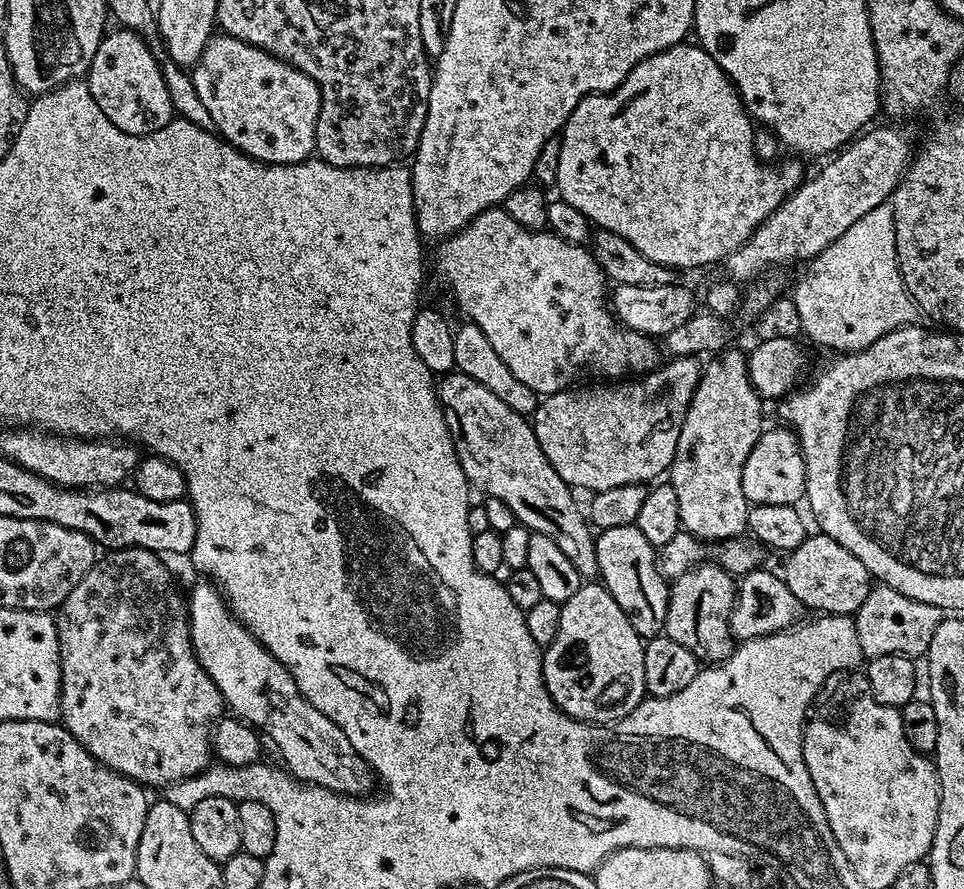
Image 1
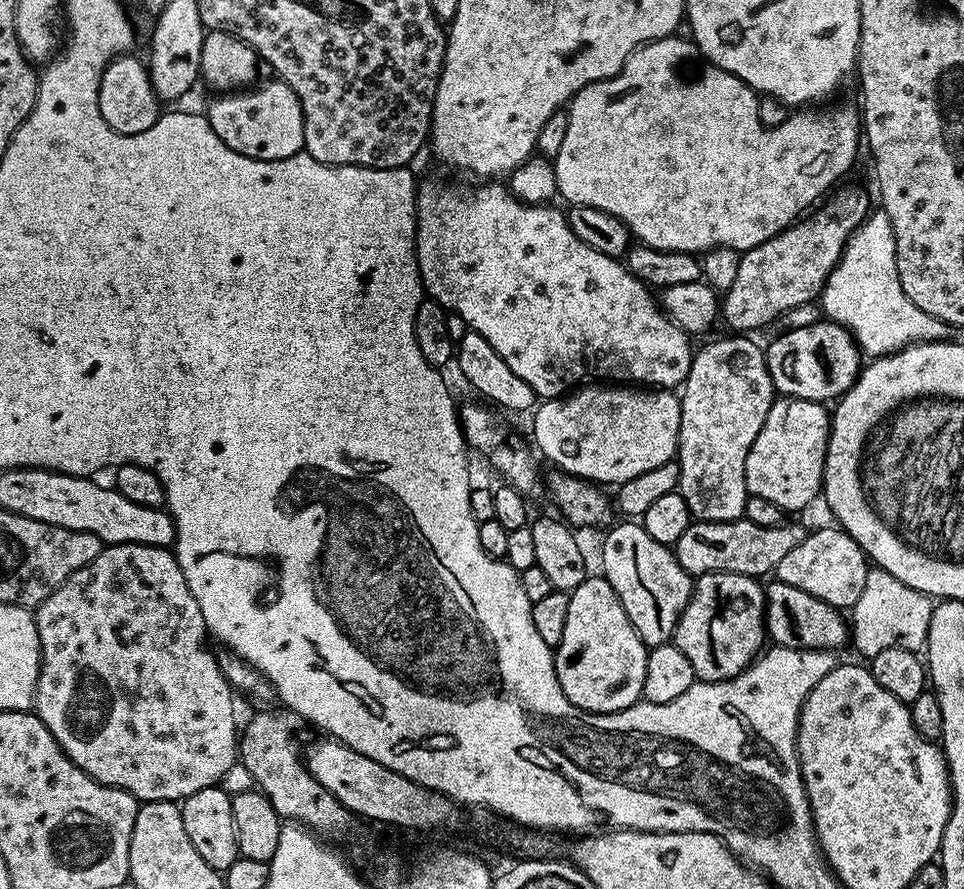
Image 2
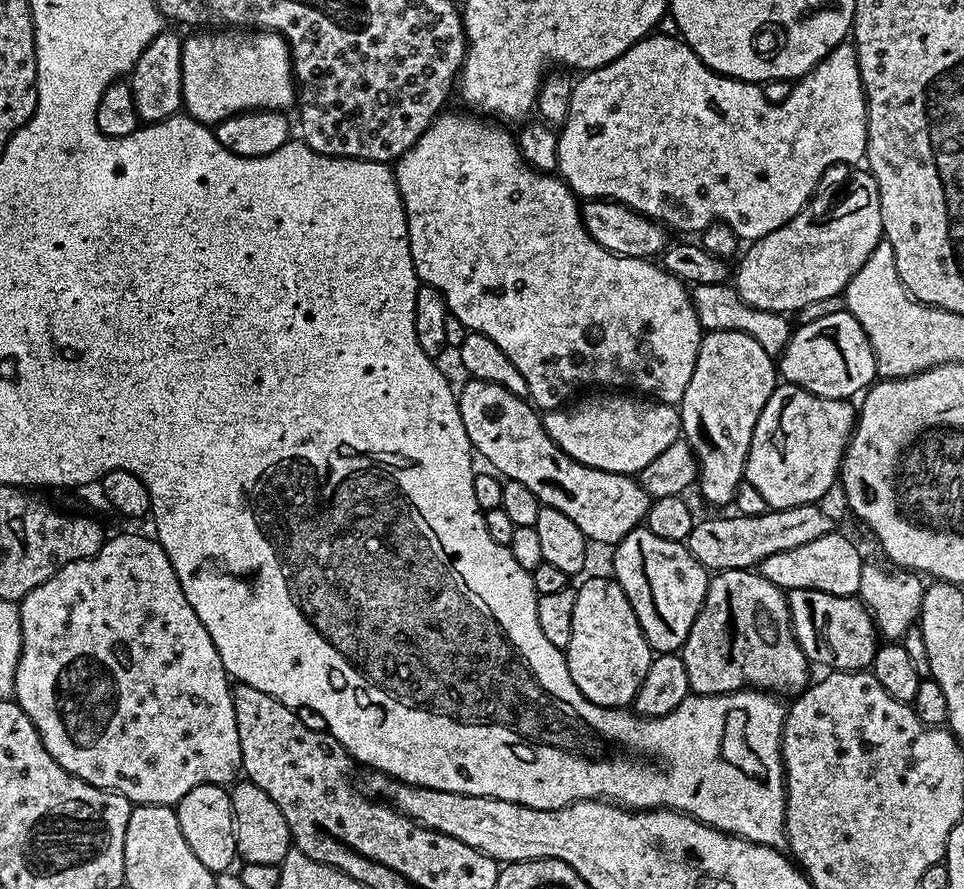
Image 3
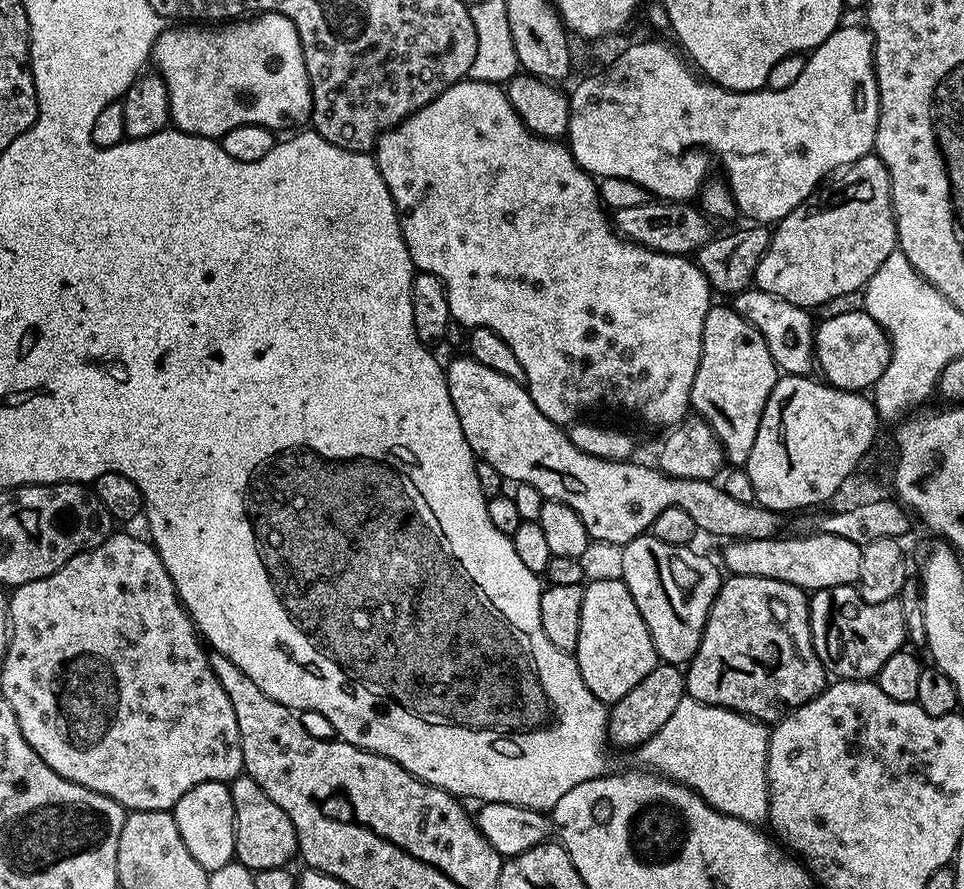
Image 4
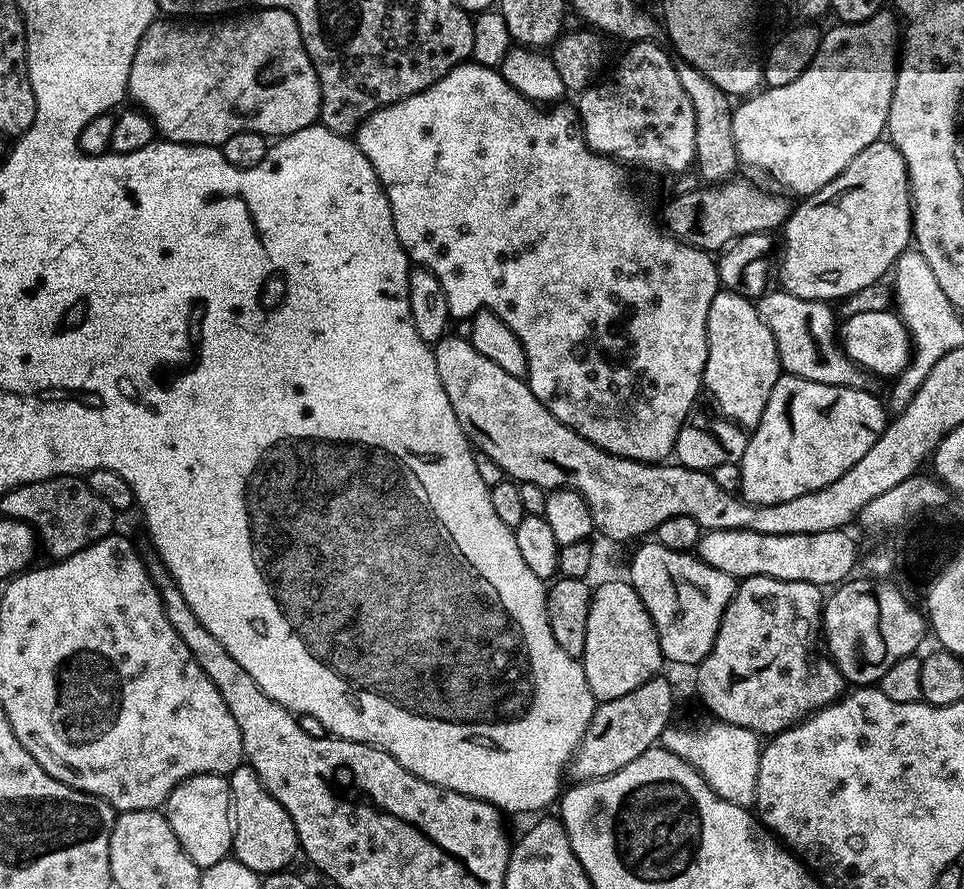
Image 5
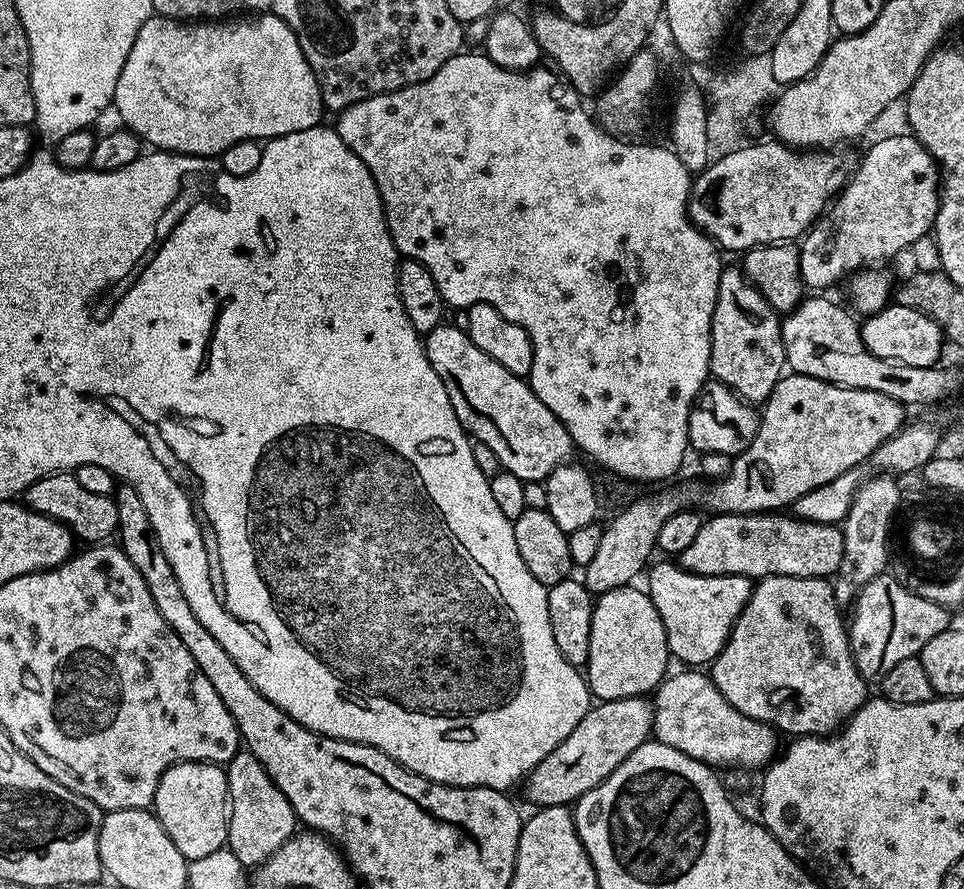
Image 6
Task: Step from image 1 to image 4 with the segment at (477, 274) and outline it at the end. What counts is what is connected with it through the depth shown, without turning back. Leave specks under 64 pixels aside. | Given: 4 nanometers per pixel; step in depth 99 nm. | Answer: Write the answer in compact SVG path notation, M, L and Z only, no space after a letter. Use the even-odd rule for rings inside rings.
M467 78L459 80L454 86L442 90L442 94L438 94L438 98L434 98L426 106L422 106L422 110L418 110L404 120L401 120L395 128L389 128L387 132L383 132L380 139L376 142L374 159L378 170L382 174L382 178L386 182L386 186L390 190L390 198L394 202L396 213L400 219L400 233L406 242L406 250L410 250L410 258L413 265L419 271L434 274L442 281L446 290L448 305L450 306L450 314L455 323L465 324L465 329L468 330L473 328L489 328L490 330L494 330L494 334L498 334L502 338L502 342L506 342L506 346L510 346L510 350L514 350L514 354L518 358L518 363L522 366L522 370L526 370L526 387L530 398L534 402L534 406L538 406L538 410L542 410L542 414L546 414L546 418L550 418L558 425L568 426L573 422L579 421L581 419L580 412L586 411L587 408L625 408L630 415L637 416L638 419L645 420L648 424L675 426L689 415L694 374L698 374L698 362L700 361L700 351L702 350L702 326L706 322L708 309L713 303L712 296L714 297L713 289L708 287L708 279L702 274L702 270L697 266L695 259L688 256L675 256L674 254L666 254L665 252L655 252L649 248L643 248L642 245L636 244L632 240L626 240L623 236L619 235L613 221L610 219L609 213L607 216L604 213L603 206L600 205L600 192L596 189L597 181L586 170L582 170L582 166L578 166L578 162L572 157L571 148L565 146L560 140L548 140L544 136L536 136L534 133L528 131L527 126L522 122L522 118L518 118L514 106L510 106L508 93L501 85L469 80Z

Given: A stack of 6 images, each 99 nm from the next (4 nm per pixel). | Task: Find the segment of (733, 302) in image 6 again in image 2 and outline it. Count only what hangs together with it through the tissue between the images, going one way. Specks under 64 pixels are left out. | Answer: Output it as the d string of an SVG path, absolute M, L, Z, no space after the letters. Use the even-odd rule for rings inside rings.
M728 334L725 340L712 340L692 357L690 374L684 379L680 398L680 442L675 461L680 466L679 492L686 498L693 521L730 522L743 517L750 495L746 486L746 454L758 438L758 430L770 414L774 389L766 352L744 334Z

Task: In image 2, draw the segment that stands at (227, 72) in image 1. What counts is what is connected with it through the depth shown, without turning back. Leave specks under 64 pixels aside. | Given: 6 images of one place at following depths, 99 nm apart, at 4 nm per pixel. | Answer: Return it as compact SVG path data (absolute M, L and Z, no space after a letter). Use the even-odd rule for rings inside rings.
M271 78L251 90L217 95L206 109L214 134L238 154L255 160L281 160L304 151L304 115L298 94L279 78ZM261 87L261 88L260 88ZM253 91L253 92L252 92Z

